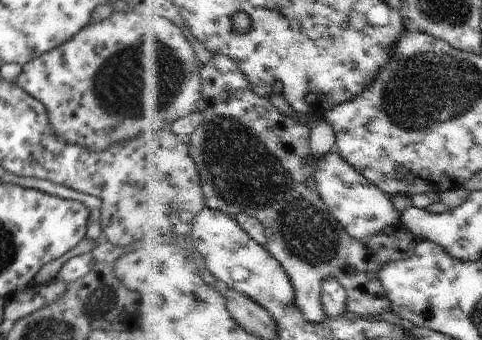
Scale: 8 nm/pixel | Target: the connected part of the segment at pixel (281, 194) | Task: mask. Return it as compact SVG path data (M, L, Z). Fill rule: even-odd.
M214 53L213 58L202 66L200 74L202 93L198 99L198 110L204 114L204 118L197 131L187 140L202 179L202 191L206 195L208 207L232 216L245 212L266 226L268 242L264 246L286 268L296 289L298 306L307 321L321 323L329 320L322 304L322 285L328 277L338 279L346 287L346 311L349 313L366 318L379 317L383 311L390 313L390 299L379 279L379 272L391 262L408 260L414 256L418 237L399 219L371 237L355 239L327 207L319 193L315 177L319 157L312 153L310 146L312 128L298 122L293 116L281 113L270 99L259 96L239 64L227 55ZM308 155L313 156L312 164L304 163Z

